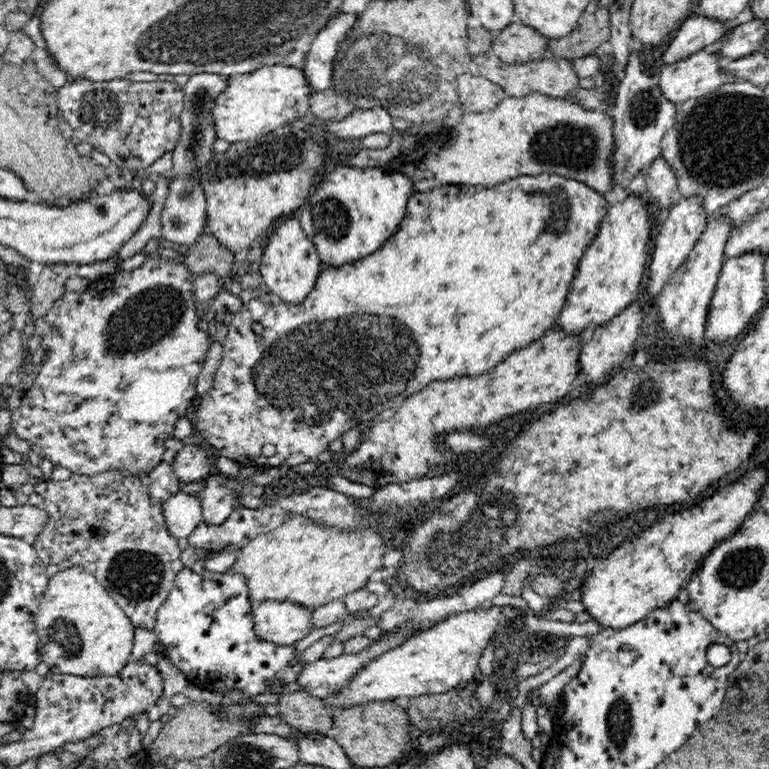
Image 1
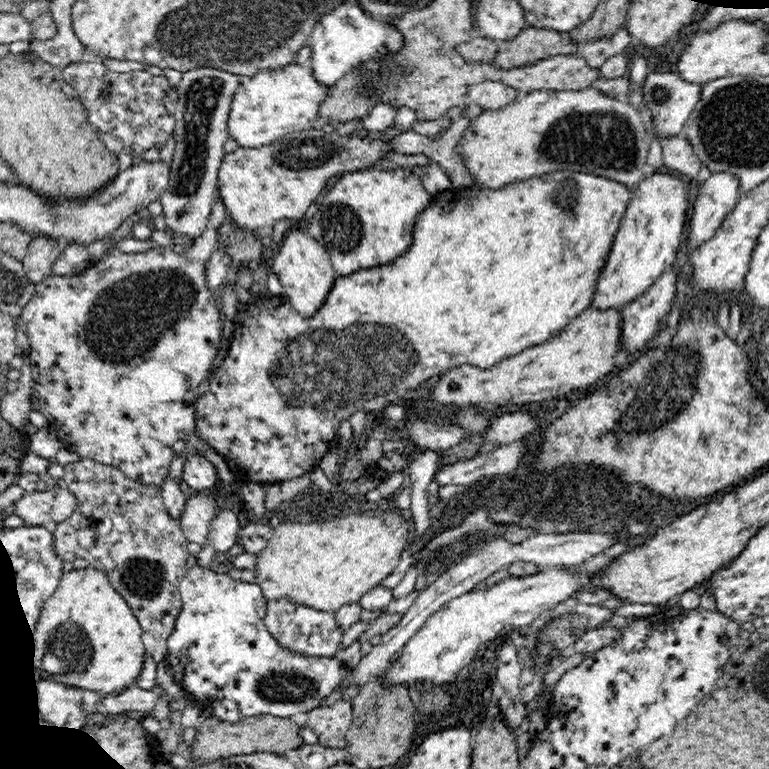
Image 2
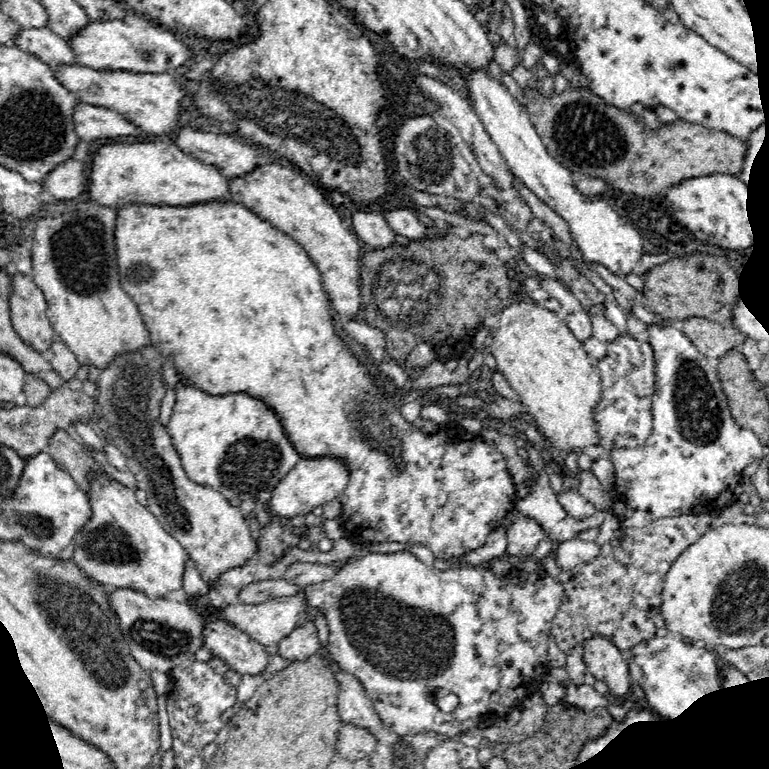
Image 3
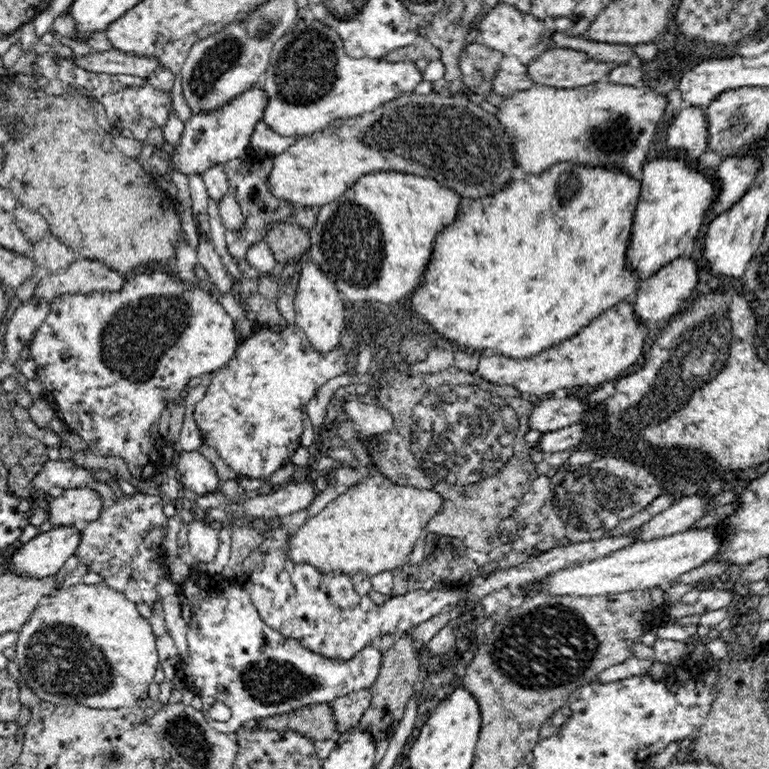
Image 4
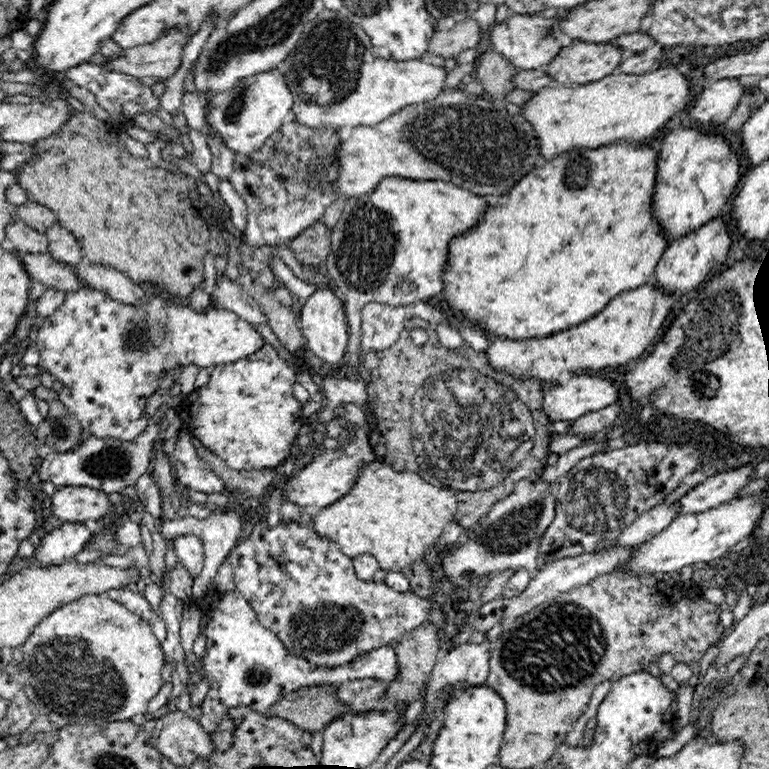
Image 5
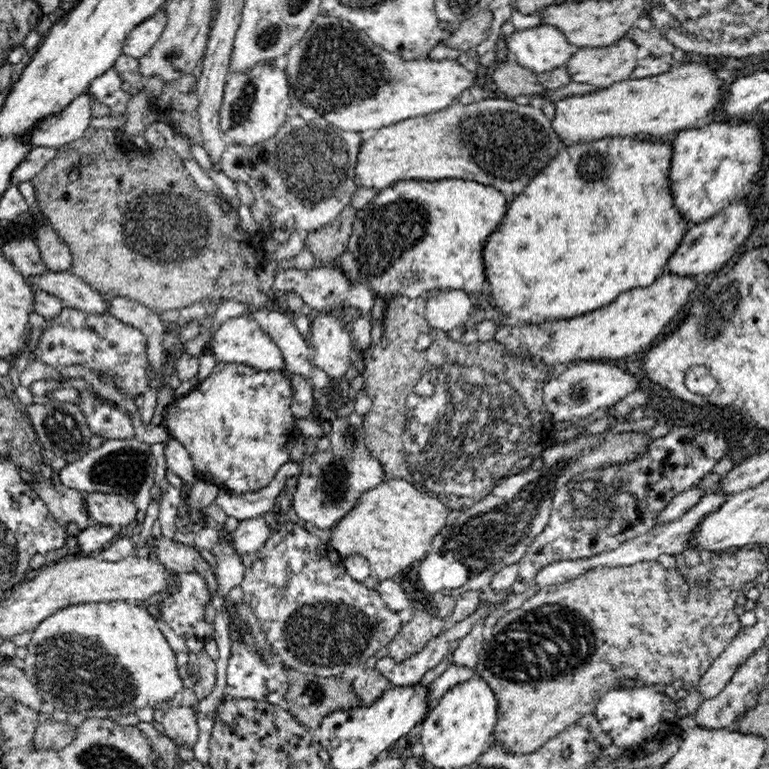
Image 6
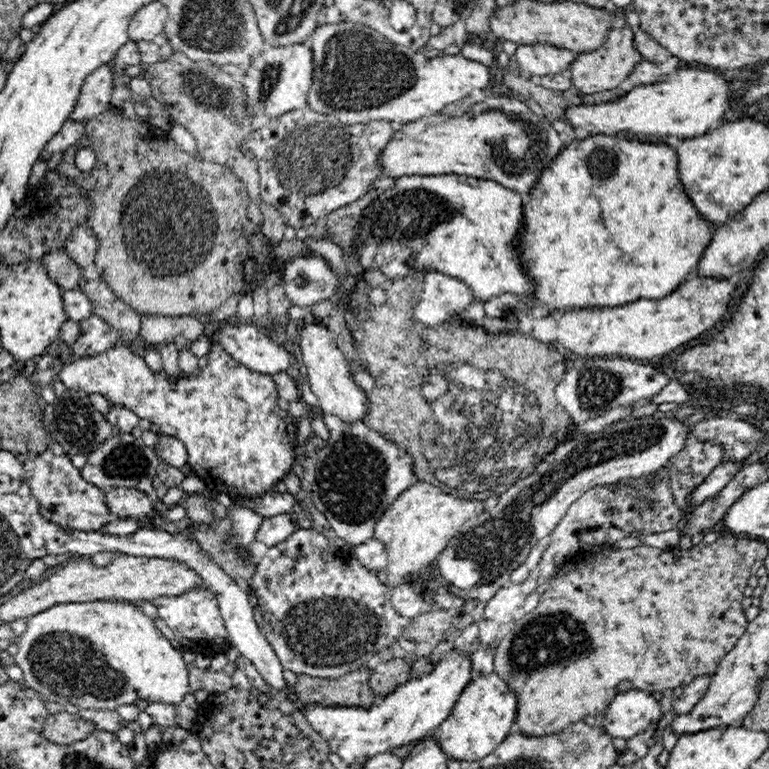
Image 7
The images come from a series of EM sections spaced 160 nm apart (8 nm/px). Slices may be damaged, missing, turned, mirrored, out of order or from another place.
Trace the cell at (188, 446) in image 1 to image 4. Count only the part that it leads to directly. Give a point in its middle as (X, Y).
(196, 472)

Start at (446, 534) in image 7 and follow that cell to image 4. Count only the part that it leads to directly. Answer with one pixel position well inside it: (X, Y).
(372, 528)

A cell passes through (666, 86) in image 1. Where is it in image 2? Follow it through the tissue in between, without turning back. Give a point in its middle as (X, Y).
(733, 49)

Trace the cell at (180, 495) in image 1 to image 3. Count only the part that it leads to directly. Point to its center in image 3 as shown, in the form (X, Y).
(542, 503)

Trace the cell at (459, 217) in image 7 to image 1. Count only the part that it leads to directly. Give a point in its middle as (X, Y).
(354, 212)

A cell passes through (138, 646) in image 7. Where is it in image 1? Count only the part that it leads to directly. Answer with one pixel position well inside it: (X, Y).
(84, 635)

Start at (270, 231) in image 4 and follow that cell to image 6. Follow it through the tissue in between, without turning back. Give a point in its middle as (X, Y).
(329, 243)

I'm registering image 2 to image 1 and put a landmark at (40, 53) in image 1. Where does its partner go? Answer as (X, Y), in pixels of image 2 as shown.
(53, 35)

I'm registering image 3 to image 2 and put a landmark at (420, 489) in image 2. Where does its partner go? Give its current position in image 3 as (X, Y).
(477, 315)

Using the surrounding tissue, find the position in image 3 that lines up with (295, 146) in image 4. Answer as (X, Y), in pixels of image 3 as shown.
(182, 532)

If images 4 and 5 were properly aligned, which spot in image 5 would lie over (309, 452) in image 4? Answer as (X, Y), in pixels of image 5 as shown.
(311, 447)

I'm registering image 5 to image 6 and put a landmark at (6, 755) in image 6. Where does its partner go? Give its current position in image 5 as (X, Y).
(0, 763)

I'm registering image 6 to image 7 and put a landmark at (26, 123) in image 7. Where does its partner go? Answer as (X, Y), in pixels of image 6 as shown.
(15, 139)

